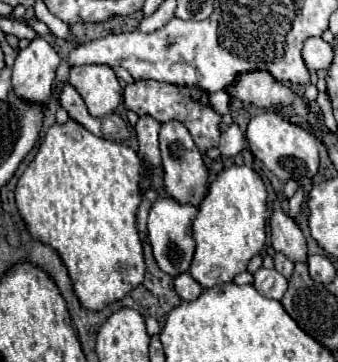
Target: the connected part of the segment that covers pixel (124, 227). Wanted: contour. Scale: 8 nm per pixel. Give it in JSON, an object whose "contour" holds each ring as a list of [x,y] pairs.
{"contour":[[[76,121],[52,125],[16,185],[16,207],[30,237],[50,245],[68,269],[82,307],[102,311],[142,283],[144,257],[136,233],[142,161],[132,147],[96,137]]]}

